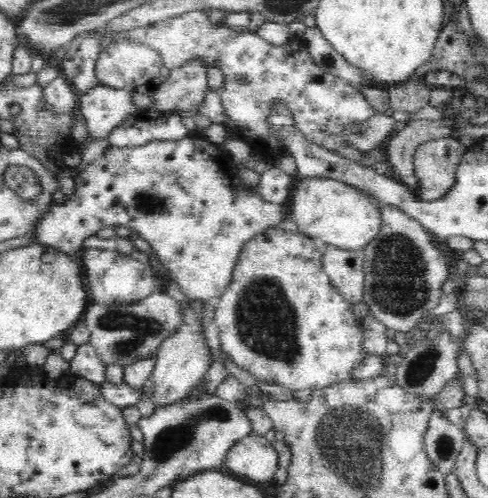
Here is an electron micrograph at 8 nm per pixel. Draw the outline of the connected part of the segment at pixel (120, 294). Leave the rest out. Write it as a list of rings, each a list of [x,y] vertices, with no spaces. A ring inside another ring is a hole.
[[[84,248],[82,262],[84,263],[84,277],[88,280],[86,286],[90,289],[88,295],[91,304],[128,305],[140,302],[150,294],[160,291],[150,268],[134,260],[130,255],[106,249]]]

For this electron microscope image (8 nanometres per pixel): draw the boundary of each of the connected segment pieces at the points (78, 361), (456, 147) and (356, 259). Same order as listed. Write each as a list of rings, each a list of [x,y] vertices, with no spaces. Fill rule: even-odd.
[[[89,344],[78,346],[75,356],[69,362],[71,376],[80,376],[87,381],[104,385],[106,380],[107,365],[96,354],[95,349]]]
[[[452,137],[430,139],[413,150],[419,198],[425,204],[445,197],[456,184],[458,164],[467,146]]]
[[[328,245],[324,254],[321,255],[322,271],[330,279],[330,285],[337,290],[337,293],[348,302],[358,304],[362,300],[364,289],[364,263],[361,251],[342,250],[336,246]]]

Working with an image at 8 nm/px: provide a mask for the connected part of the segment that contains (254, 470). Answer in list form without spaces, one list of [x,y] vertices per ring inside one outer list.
[[[249,434],[229,448],[223,466],[246,480],[268,482],[278,468],[278,452],[266,437]]]

